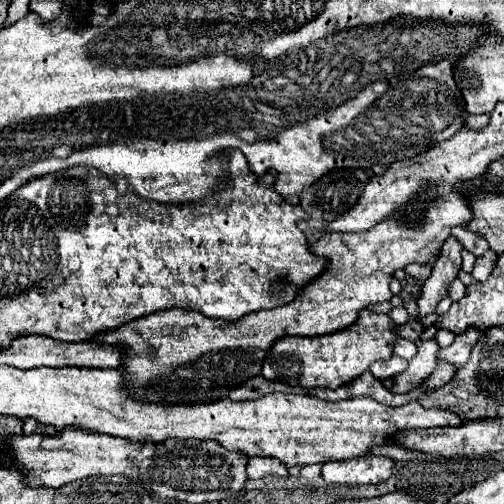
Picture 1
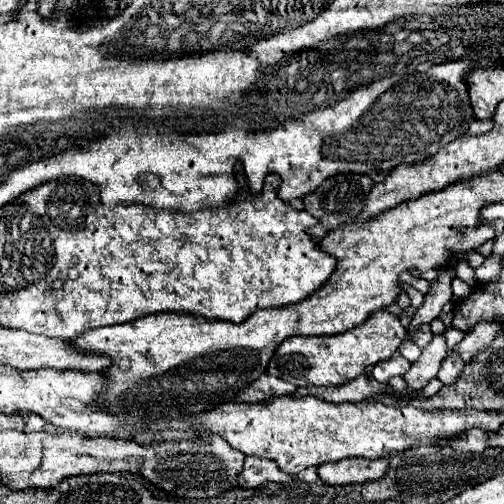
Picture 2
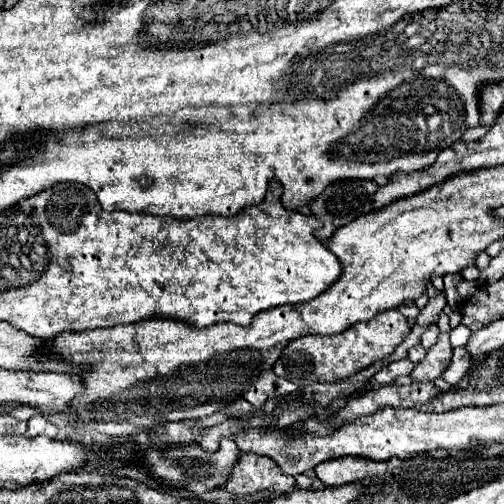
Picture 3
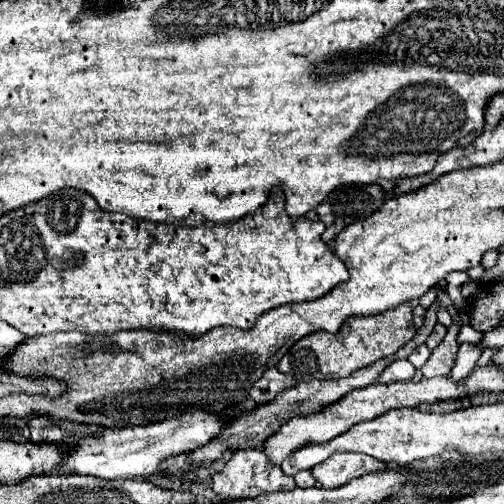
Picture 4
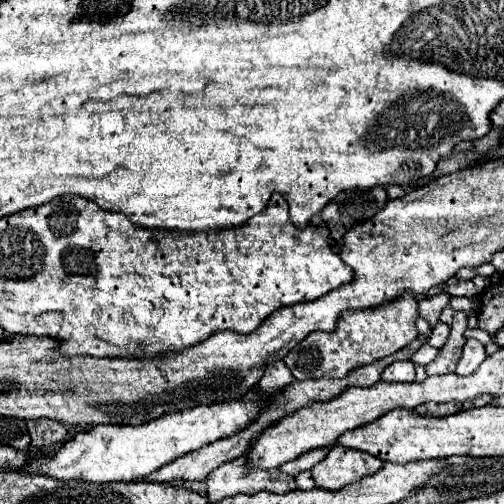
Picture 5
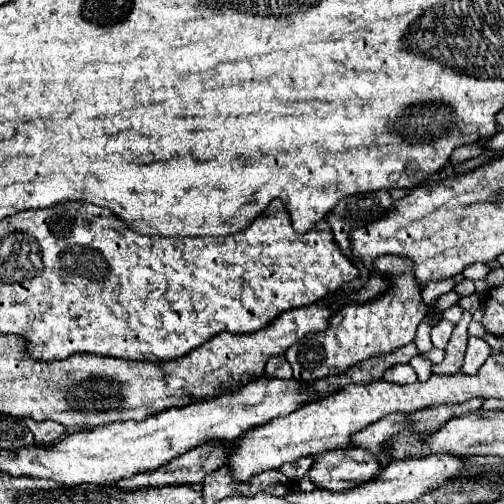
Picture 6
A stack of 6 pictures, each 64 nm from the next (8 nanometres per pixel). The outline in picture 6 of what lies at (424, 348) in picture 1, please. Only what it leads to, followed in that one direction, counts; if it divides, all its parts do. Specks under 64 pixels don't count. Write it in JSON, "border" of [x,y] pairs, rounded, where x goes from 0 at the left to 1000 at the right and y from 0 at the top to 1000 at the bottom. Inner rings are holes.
{"border":[[[917,619],[913,639],[901,647],[897,671],[885,687],[885,706],[873,722],[857,722],[857,738],[861,742],[909,742],[913,738],[913,722],[921,714],[921,698],[925,698],[925,675],[929,675],[929,643],[937,635],[933,619]]]}

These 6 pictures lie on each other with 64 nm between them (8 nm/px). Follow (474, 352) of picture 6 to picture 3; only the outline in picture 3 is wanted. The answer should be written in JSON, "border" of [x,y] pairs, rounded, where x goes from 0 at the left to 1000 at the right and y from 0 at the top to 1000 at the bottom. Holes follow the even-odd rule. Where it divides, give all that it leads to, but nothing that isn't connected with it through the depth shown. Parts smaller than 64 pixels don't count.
{"border":[[[901,690],[897,714],[893,714],[889,730],[881,734],[881,746],[877,746],[877,750],[881,750],[893,766],[905,766],[905,762],[921,750],[921,742],[929,738],[933,722],[937,722],[937,710],[933,710],[933,702],[925,698],[925,690]]]}

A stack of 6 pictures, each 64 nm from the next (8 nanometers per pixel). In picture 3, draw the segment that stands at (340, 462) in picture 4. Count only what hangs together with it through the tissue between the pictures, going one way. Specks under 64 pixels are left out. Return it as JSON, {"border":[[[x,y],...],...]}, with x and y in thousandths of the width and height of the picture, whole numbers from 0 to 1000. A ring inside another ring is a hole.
{"border":[[[667,909],[655,917],[639,917],[627,929],[627,944],[655,968],[714,956],[722,948],[762,944],[766,917],[738,917],[730,909]]]}

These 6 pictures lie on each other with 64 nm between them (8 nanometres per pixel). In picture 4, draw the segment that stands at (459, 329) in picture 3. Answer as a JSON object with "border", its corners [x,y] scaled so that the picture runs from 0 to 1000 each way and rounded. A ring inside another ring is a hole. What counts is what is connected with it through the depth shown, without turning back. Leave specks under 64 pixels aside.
{"border":[[[917,643],[917,647],[913,647],[913,659],[909,659],[909,683],[917,683],[917,679],[937,679],[937,683],[944,683],[952,671],[956,671],[956,663],[944,659],[933,643]]]}

